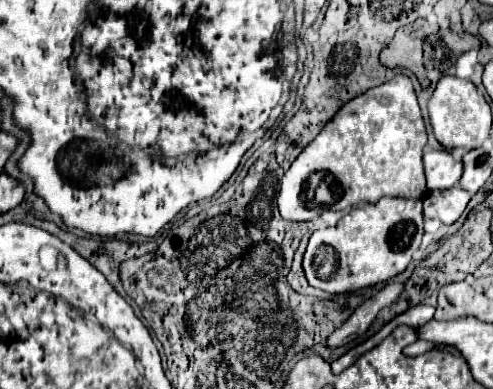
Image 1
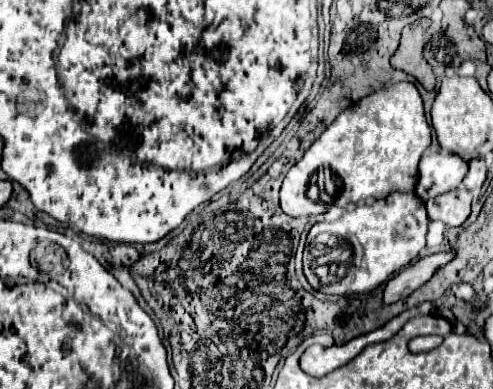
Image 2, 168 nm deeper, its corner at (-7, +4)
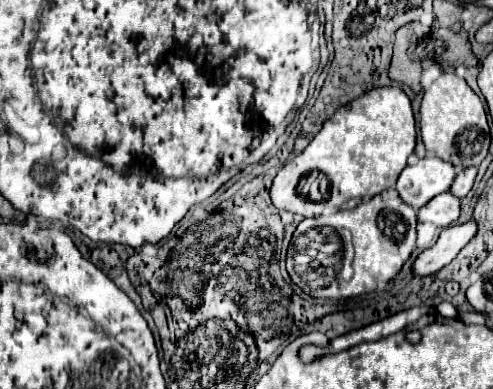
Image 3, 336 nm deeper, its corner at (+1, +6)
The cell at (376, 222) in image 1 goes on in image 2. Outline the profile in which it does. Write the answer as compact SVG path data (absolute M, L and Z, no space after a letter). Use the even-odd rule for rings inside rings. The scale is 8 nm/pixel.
M392 193L372 205L346 213L336 223L316 223L308 231L304 247L304 275L312 289L326 295L350 295L376 289L394 273L410 265L426 247L428 215L424 203L414 193ZM338 231L356 235L364 247L364 263L356 267L346 253L346 245L334 245Z

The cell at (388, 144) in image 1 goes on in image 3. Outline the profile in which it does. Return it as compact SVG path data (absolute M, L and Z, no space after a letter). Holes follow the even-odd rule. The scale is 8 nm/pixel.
M378 87L340 107L322 129L310 141L310 145L288 161L276 175L270 197L278 209L300 213L306 217L306 205L310 199L298 193L298 183L304 175L318 171L330 181L320 203L324 207L340 207L354 197L374 197L384 189L396 185L400 171L406 167L408 155L416 147L416 125L412 103L400 87Z

